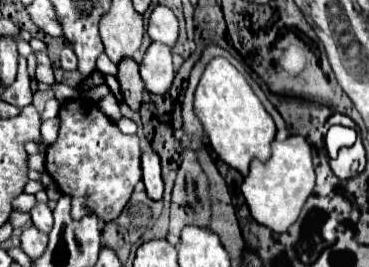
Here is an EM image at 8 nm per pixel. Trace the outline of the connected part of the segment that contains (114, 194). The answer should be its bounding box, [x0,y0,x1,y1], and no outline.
[45,98,141,222]

